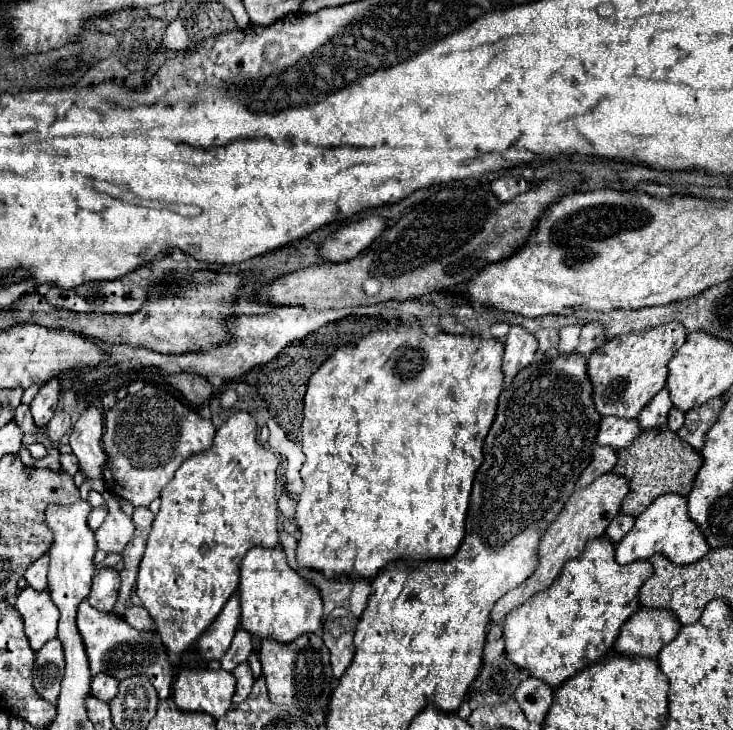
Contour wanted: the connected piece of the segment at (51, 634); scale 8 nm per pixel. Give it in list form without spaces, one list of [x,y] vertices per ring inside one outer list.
[[[26,587],[20,591],[14,609],[24,619],[24,631],[32,651],[40,651],[46,641],[56,637],[60,613],[56,605],[52,605],[52,599],[48,599],[48,591],[36,593],[32,587]]]

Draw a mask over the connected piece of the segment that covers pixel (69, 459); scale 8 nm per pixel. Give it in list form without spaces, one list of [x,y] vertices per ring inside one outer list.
[[[60,455],[60,465],[62,465],[62,471],[70,471],[70,477],[76,475],[78,471],[78,459],[76,455]]]

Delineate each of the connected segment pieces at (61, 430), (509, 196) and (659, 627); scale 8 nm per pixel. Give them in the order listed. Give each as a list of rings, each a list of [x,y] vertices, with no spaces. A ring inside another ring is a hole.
[[[56,411],[56,415],[48,423],[48,439],[54,447],[60,445],[60,441],[68,431],[70,431],[70,415],[66,411]]]
[[[508,177],[508,179],[496,179],[492,181],[490,185],[492,193],[500,199],[500,201],[512,201],[516,195],[524,193],[530,189],[530,183],[526,179],[514,179],[514,177]]]
[[[640,609],[622,625],[614,651],[620,655],[656,657],[676,637],[680,627],[680,621],[664,609]]]

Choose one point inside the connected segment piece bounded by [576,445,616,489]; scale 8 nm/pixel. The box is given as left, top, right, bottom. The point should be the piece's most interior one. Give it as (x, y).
(603, 459)

